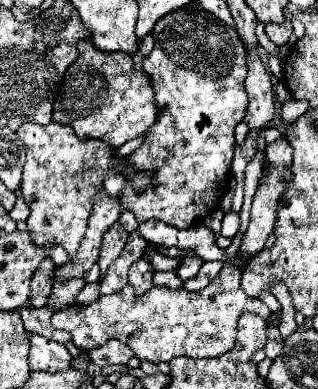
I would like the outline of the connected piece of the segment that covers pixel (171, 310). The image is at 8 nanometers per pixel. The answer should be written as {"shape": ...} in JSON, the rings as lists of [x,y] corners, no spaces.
{"shape":[[[224,264],[220,274],[198,292],[152,286],[144,296],[134,296],[134,288],[126,284],[120,292],[100,296],[88,306],[74,304],[56,312],[52,316],[52,326],[70,332],[72,342],[82,352],[98,348],[110,338],[118,338],[128,344],[140,360],[150,360],[154,364],[170,362],[176,356],[216,358],[234,348],[234,324],[242,312],[256,312],[264,320],[270,316],[270,308],[264,302],[242,292],[240,276],[242,270],[232,264]]]}

